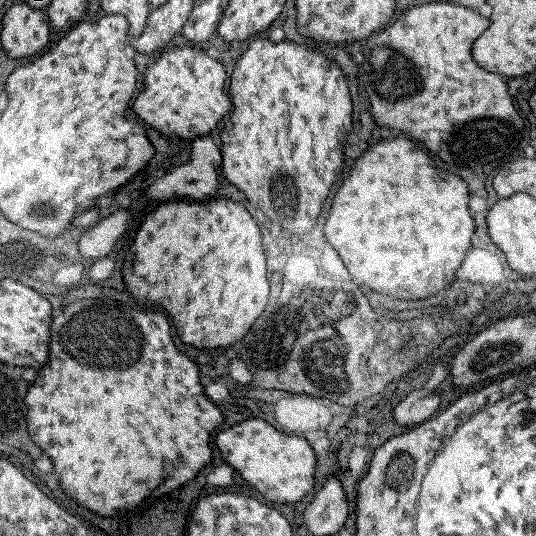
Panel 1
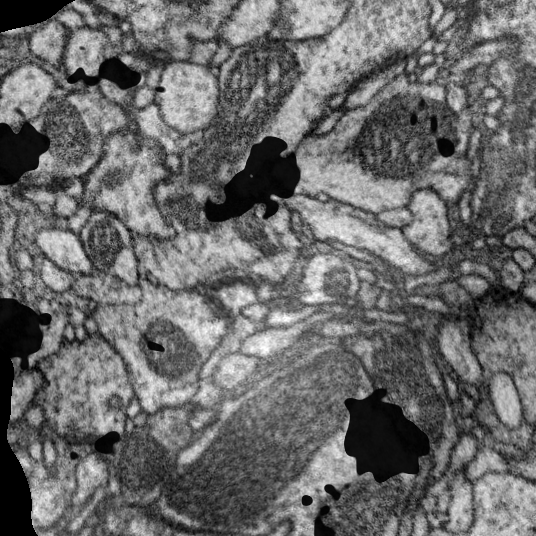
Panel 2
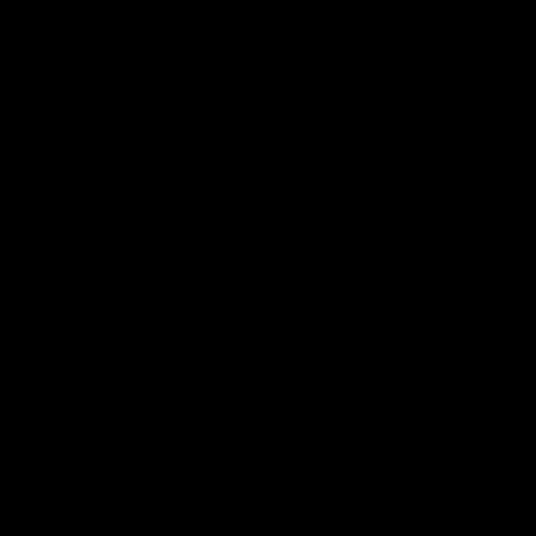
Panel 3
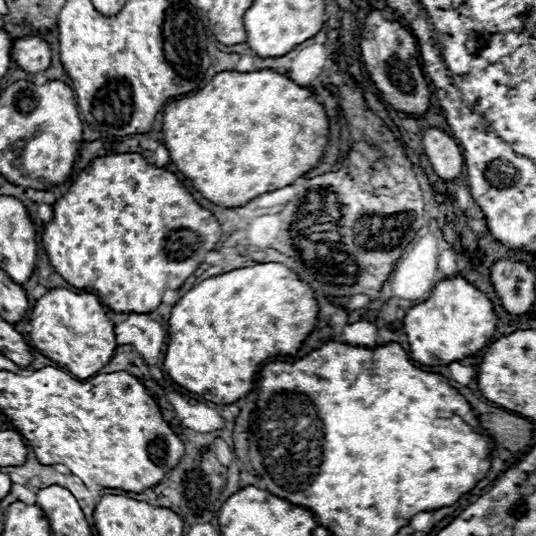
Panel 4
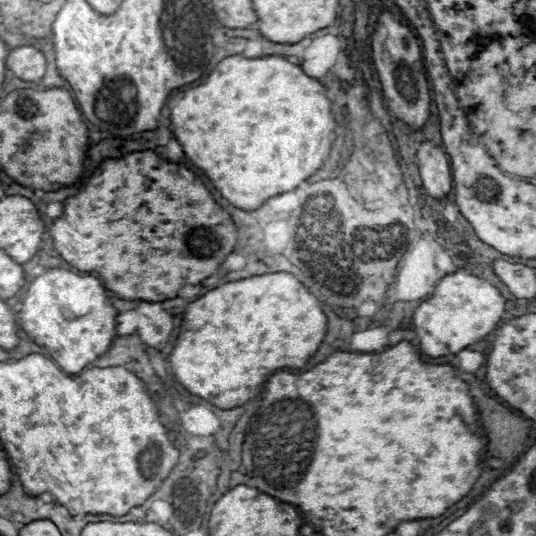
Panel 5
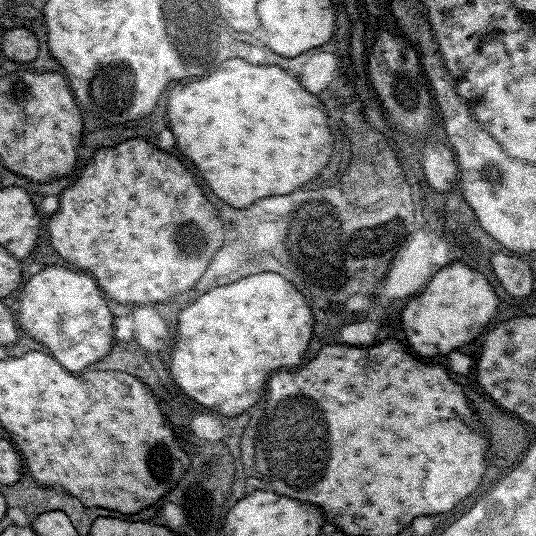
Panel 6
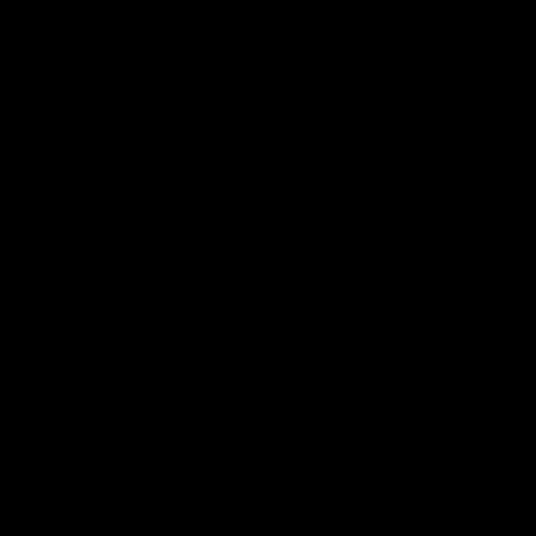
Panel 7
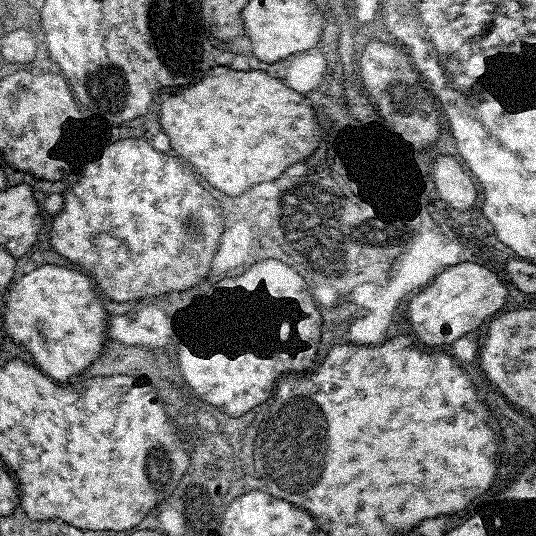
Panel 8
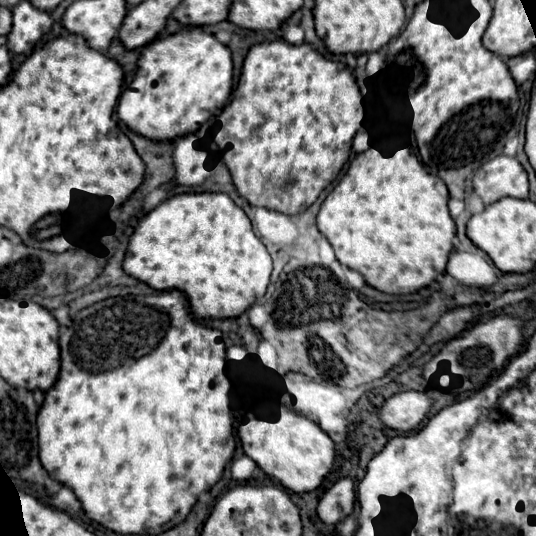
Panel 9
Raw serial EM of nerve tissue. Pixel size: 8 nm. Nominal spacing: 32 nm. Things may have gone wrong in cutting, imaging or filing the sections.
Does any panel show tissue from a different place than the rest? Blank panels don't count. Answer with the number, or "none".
2

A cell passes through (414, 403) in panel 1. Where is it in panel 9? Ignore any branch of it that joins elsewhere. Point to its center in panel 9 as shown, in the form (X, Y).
(402, 413)

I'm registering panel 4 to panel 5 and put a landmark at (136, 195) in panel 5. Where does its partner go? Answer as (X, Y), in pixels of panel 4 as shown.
(122, 196)

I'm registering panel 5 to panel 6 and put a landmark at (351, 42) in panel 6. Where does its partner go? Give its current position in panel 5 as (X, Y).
(355, 24)

